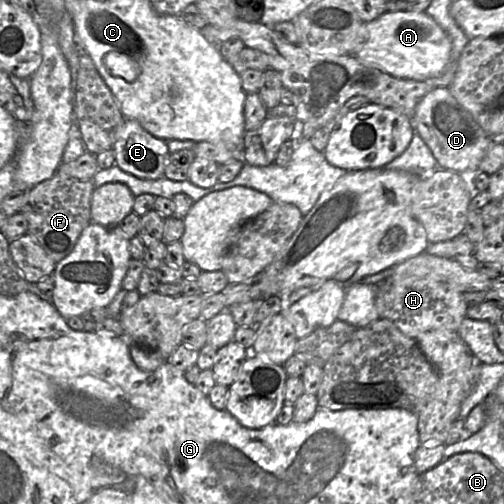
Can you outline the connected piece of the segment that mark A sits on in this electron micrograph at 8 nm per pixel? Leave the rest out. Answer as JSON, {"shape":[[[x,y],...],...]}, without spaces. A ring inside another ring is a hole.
{"shape":[[[386,11],[364,27],[365,39],[354,56],[368,67],[401,79],[425,81],[441,75],[450,61],[450,38],[426,12]]]}

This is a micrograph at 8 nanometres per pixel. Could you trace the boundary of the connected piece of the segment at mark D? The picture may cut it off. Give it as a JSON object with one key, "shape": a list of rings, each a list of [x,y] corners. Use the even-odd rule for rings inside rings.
{"shape":[[[436,87],[416,105],[411,125],[435,157],[438,168],[451,170],[460,175],[479,171],[479,164],[494,139],[488,136],[472,115],[464,109],[447,87]]]}

